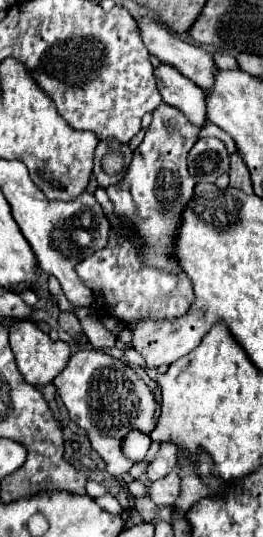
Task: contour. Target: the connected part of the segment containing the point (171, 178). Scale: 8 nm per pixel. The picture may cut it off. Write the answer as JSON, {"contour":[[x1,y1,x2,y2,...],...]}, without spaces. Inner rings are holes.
{"contour":[[161,103,153,111,153,123,141,145,133,151,133,161,127,167,125,177,107,187,119,227,109,231,107,247,85,257,75,267,79,279,103,299,101,311,123,325,147,319,169,321,183,317,195,301,193,281,179,267,175,243,183,209,195,191,195,179,187,171,187,153,195,145,197,133,199,129,195,129,179,109],[169,119,175,119,175,127,165,125],[135,239,141,241,139,249,135,247]]}

